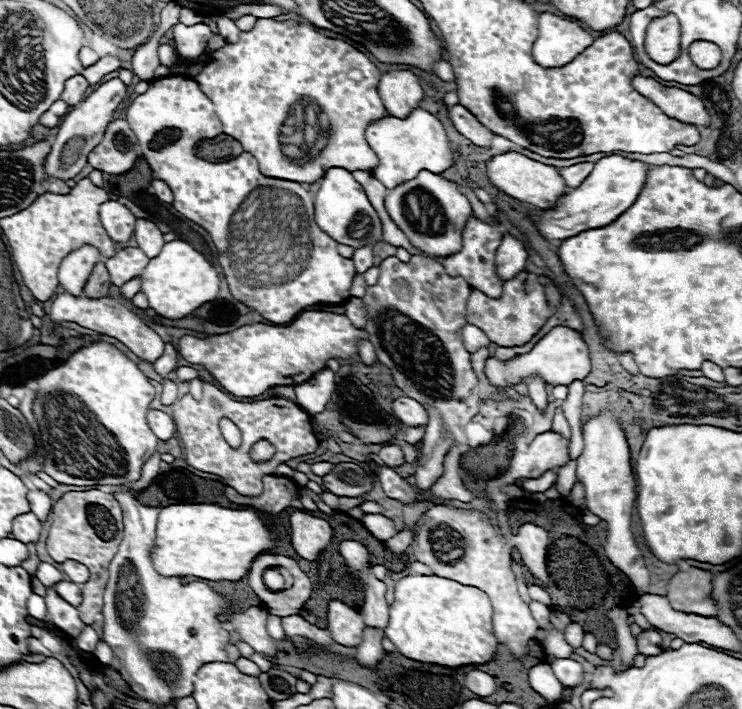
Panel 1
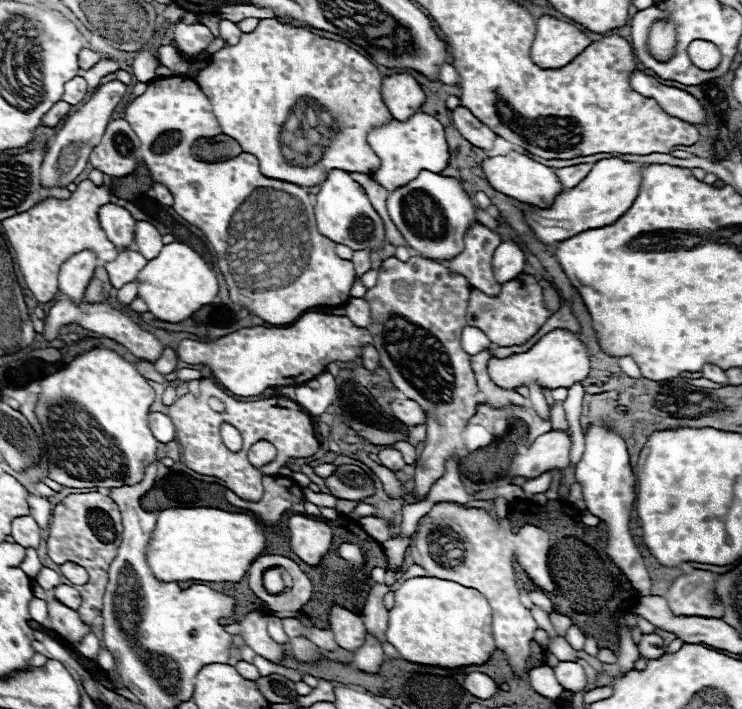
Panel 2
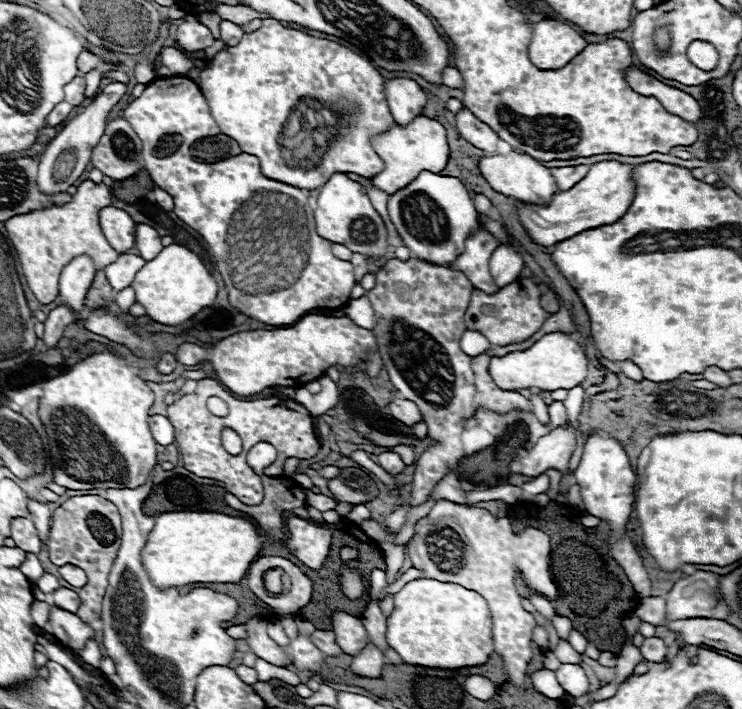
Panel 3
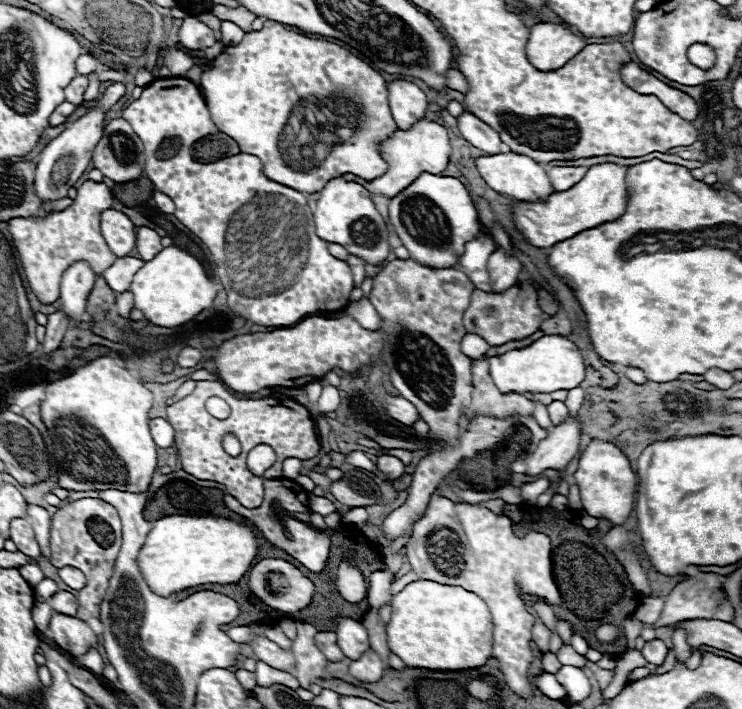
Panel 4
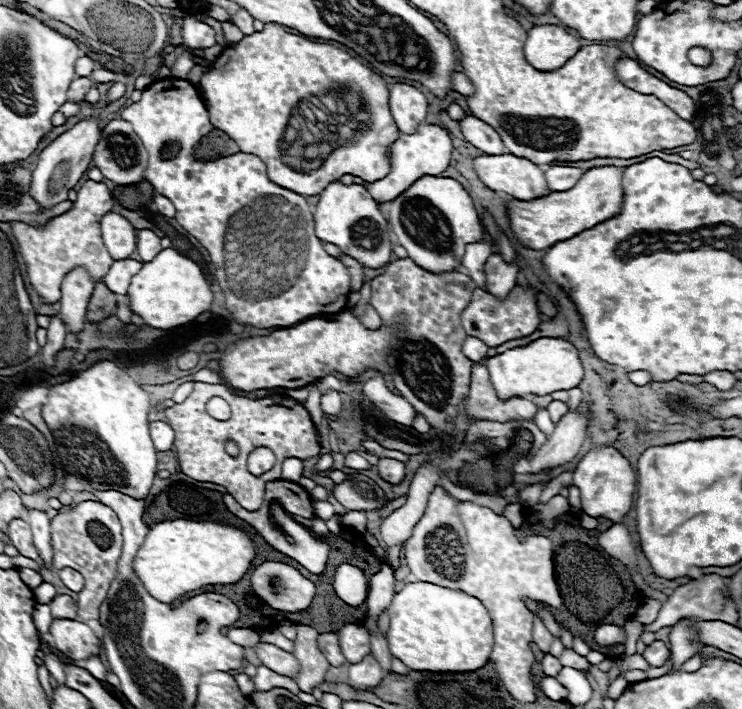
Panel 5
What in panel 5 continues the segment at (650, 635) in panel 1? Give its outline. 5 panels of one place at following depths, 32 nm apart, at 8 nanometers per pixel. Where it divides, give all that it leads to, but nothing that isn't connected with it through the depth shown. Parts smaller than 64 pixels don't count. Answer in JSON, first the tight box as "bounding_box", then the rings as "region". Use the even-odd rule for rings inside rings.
{"bounding_box":[642,640,670,668],"region":[[[654,640],[650,646],[646,646],[646,650],[644,650],[642,656],[648,660],[650,666],[656,666],[658,668],[658,666],[662,666],[666,662],[666,658],[670,656],[670,650],[666,648],[664,642]]]}

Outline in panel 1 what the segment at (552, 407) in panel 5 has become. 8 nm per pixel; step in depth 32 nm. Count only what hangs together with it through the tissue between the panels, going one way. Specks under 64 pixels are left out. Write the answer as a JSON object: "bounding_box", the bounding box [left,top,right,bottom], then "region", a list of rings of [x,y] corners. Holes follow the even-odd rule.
{"bounding_box":[552,408,572,442],"region":[[[560,408],[556,410],[556,414],[554,414],[554,418],[552,418],[552,430],[558,432],[558,434],[562,434],[562,436],[570,442],[572,432],[570,432],[570,426],[568,426],[568,422],[566,422],[566,418],[564,418],[564,412],[562,412]]]}

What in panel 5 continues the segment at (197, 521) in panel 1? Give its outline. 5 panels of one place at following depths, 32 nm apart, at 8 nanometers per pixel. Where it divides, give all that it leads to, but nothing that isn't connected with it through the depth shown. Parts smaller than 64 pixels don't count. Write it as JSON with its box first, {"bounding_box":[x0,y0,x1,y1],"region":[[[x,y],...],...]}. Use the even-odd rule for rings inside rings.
{"bounding_box":[134,518,254,602],"region":[[[174,518],[158,522],[150,528],[134,558],[134,570],[154,598],[162,602],[174,602],[186,592],[206,584],[238,582],[248,572],[254,554],[252,536],[234,524],[218,520]]]}

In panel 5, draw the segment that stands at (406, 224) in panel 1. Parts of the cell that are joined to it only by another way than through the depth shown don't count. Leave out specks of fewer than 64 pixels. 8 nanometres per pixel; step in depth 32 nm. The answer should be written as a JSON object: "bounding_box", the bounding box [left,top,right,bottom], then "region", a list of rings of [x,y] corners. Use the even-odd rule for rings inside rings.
{"bounding_box":[388,176,484,272],"region":[[[422,176],[402,196],[394,198],[388,224],[400,246],[406,248],[408,258],[430,272],[458,270],[466,244],[478,242],[484,236],[484,226],[468,192],[458,180],[442,176]]]}

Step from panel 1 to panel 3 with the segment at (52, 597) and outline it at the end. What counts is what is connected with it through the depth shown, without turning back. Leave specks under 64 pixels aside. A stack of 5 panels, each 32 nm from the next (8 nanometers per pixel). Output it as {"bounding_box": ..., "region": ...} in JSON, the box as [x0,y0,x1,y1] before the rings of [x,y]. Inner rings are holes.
{"bounding_box":[48,606,94,654],"region":[[[50,606],[50,620],[48,620],[48,632],[70,652],[80,654],[80,648],[84,642],[94,636],[94,630],[84,624],[76,614],[66,612],[58,606]]]}

